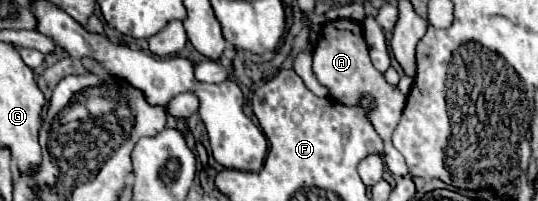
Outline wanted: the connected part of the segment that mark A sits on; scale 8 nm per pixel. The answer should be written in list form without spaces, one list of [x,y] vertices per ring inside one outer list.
[[[354,20],[326,22],[322,26],[322,38],[318,38],[318,42],[314,46],[312,70],[314,70],[314,76],[320,80],[320,84],[326,86],[330,96],[336,98],[338,102],[352,106],[360,100],[362,94],[370,96],[376,102],[376,108],[368,114],[368,118],[370,118],[374,130],[384,140],[384,162],[394,176],[408,176],[408,166],[404,164],[404,156],[400,156],[400,152],[392,144],[392,132],[402,116],[406,96],[398,90],[398,86],[388,84],[384,74],[372,66],[370,56],[368,56],[368,46],[362,36],[362,26]]]

